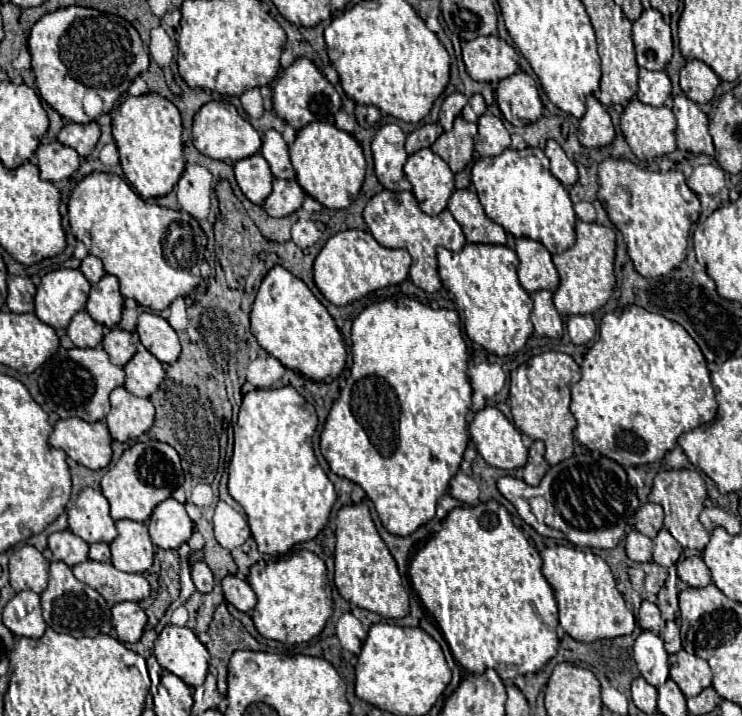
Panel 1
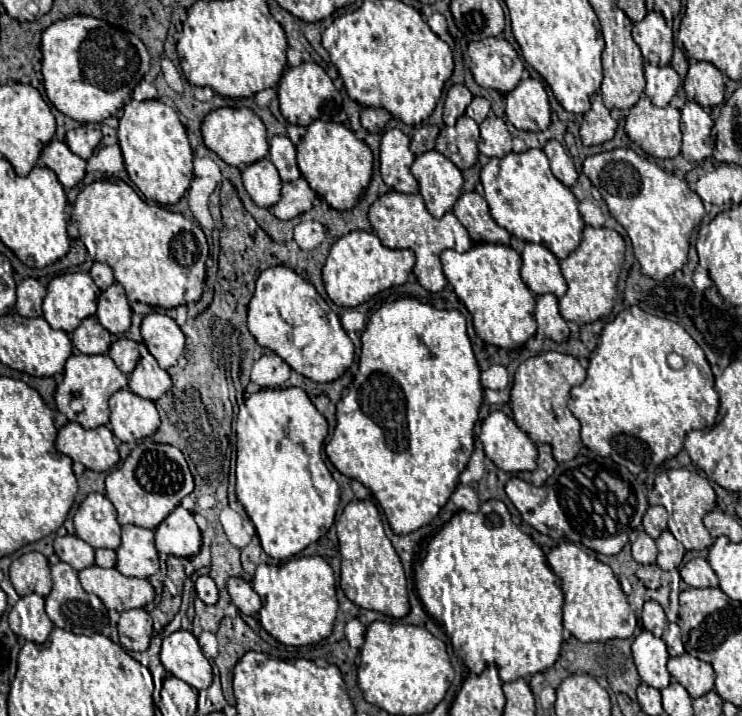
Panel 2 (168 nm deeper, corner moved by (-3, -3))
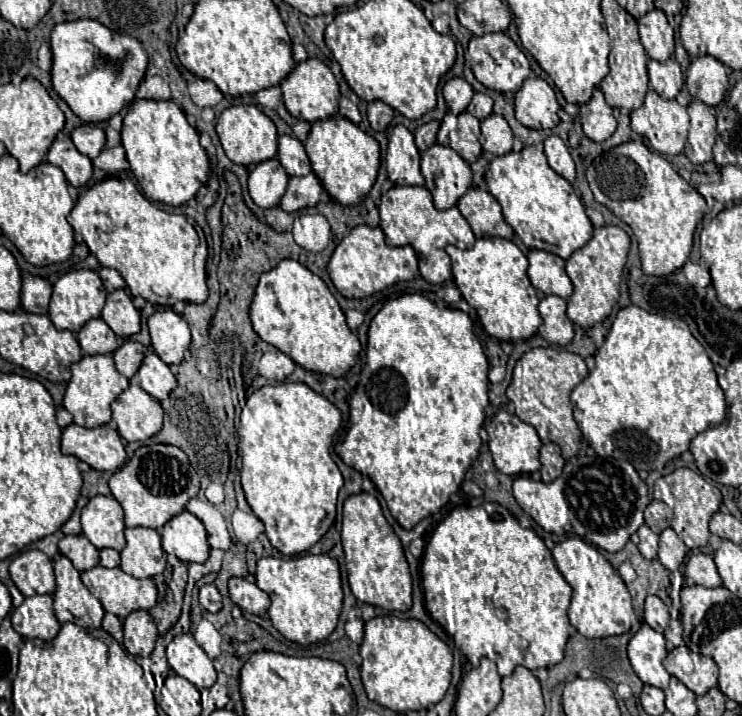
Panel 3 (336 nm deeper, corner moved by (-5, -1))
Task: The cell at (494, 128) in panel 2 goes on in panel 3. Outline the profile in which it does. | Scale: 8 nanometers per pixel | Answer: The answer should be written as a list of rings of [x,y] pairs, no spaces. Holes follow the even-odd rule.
[[[490,115],[482,121],[480,143],[484,151],[492,155],[506,155],[512,151],[512,141],[514,141],[512,129],[502,115]]]

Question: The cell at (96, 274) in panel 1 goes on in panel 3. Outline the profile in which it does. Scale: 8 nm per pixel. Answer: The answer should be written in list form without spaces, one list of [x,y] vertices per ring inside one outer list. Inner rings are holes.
[[[100,267],[100,269],[98,269],[98,275],[100,275],[100,279],[102,279],[102,283],[104,283],[104,289],[106,289],[108,293],[114,291],[114,289],[124,289],[124,287],[126,287],[124,279],[120,277],[120,273],[118,273],[116,269]]]

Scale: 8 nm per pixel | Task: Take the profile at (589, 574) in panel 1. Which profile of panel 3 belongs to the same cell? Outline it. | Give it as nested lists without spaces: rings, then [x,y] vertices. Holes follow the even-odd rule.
[[[572,537],[558,543],[552,549],[552,555],[554,555],[556,567],[574,589],[572,603],[568,607],[568,619],[574,625],[574,629],[588,639],[628,633],[632,623],[636,621],[630,593],[624,581],[620,579],[618,571],[598,553],[598,549],[584,543],[580,537]]]

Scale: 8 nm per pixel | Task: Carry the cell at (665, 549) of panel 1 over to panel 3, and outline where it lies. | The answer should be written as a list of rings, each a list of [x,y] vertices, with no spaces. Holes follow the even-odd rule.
[[[664,529],[659,535],[658,559],[660,563],[670,569],[676,571],[680,567],[680,563],[684,561],[686,555],[686,545],[682,543],[682,539],[674,533],[674,529]]]

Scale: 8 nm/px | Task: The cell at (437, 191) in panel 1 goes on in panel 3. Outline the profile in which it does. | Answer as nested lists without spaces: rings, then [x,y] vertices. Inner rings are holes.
[[[438,143],[422,153],[420,167],[438,211],[454,207],[472,183],[470,165],[454,149]]]

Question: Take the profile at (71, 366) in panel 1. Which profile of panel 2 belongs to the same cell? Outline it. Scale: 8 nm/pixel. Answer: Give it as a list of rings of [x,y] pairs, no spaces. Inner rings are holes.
[[[106,353],[104,355],[72,355],[66,361],[64,375],[54,395],[56,407],[60,413],[68,417],[68,421],[80,423],[84,429],[96,429],[108,423],[108,417],[110,417],[108,399],[124,387],[128,387],[128,377],[114,365],[114,361]]]

